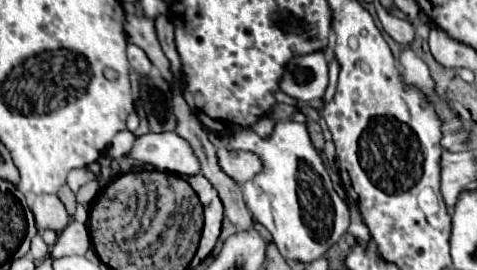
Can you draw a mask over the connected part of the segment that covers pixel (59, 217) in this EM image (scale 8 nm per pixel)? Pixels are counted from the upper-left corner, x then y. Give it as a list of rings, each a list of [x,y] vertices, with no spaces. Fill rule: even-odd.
[[[39,195],[35,199],[31,211],[33,211],[37,227],[41,231],[53,229],[55,233],[61,233],[69,223],[69,215],[57,195]]]

